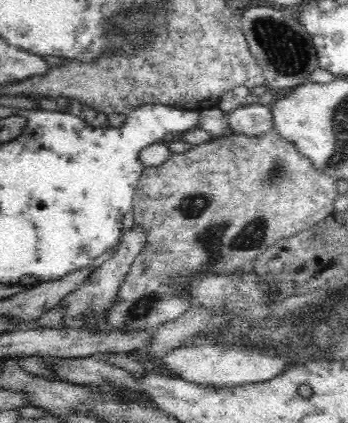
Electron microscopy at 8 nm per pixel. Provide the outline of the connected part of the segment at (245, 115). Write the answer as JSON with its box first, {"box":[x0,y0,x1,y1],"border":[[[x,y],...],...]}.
{"box":[226,105,275,136],"border":[[[243,105],[230,111],[226,118],[235,133],[247,135],[261,136],[261,134],[270,132],[275,126],[272,105]]]}

